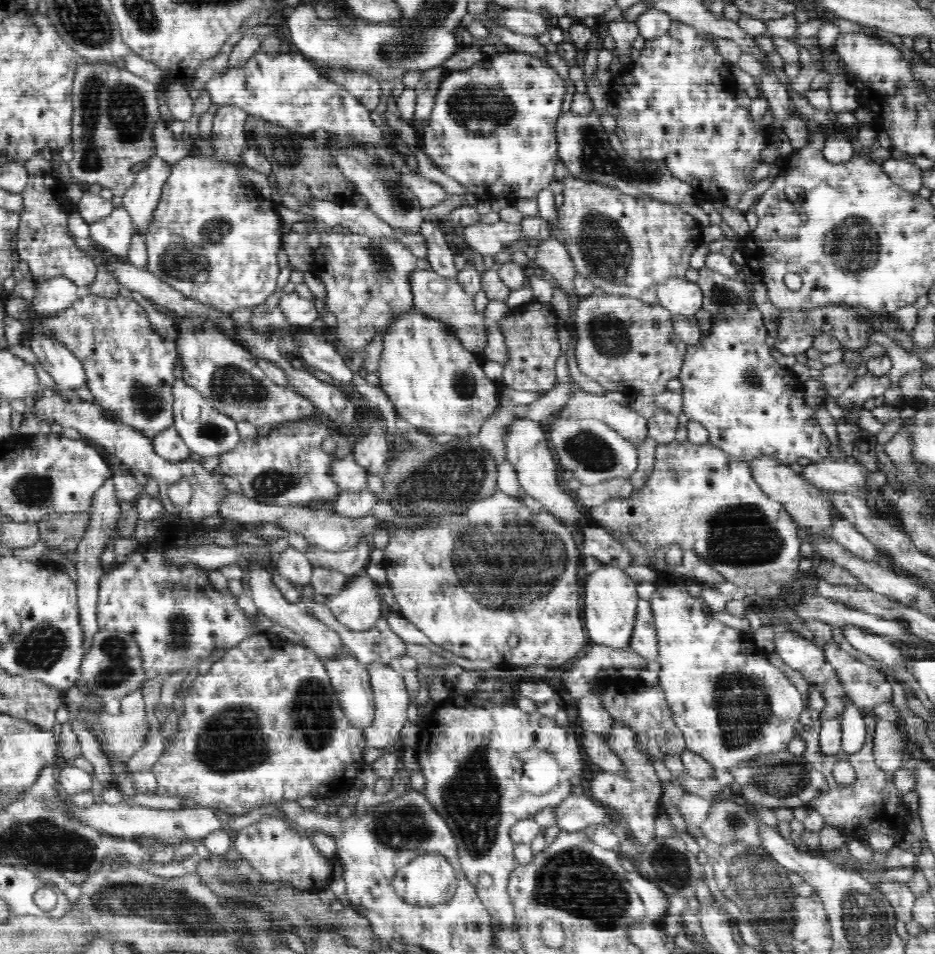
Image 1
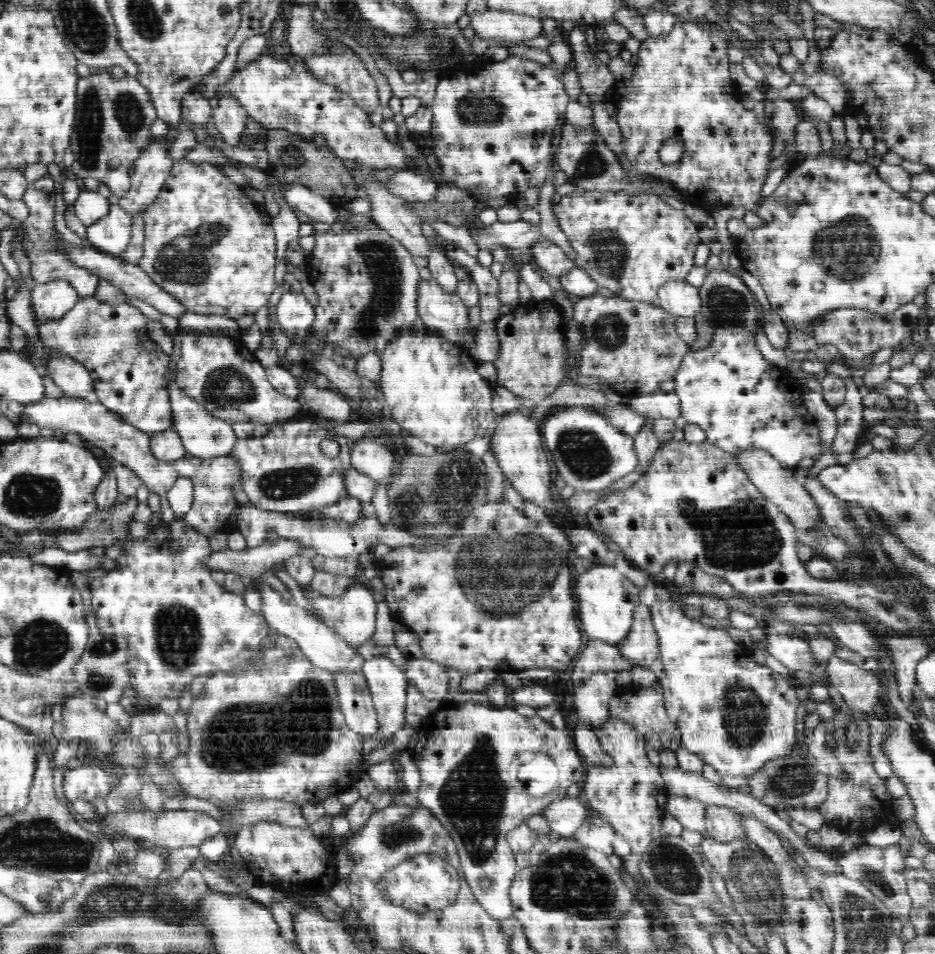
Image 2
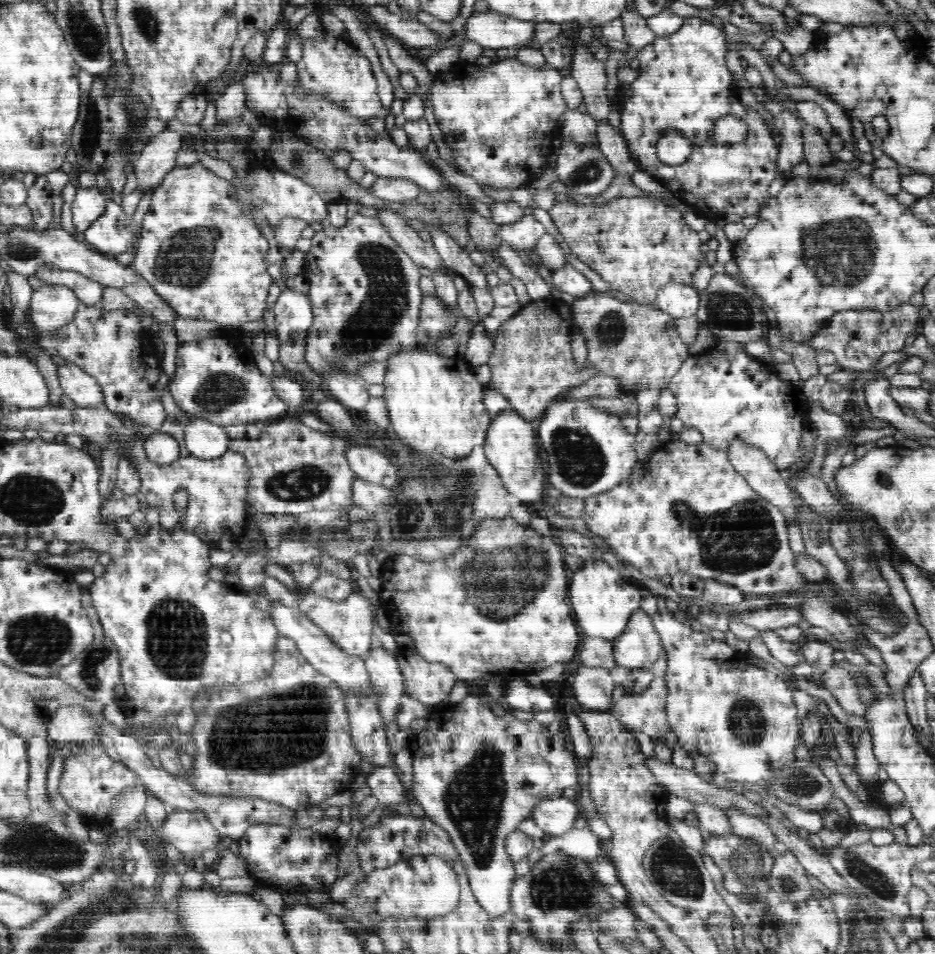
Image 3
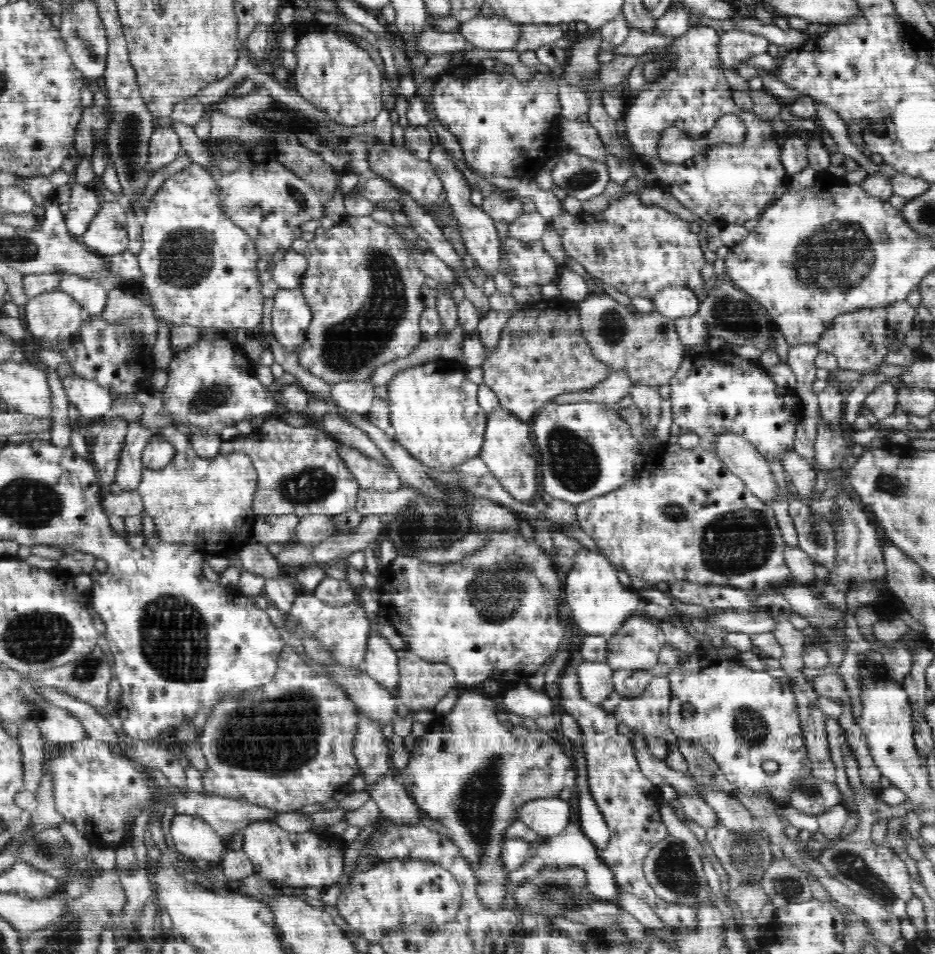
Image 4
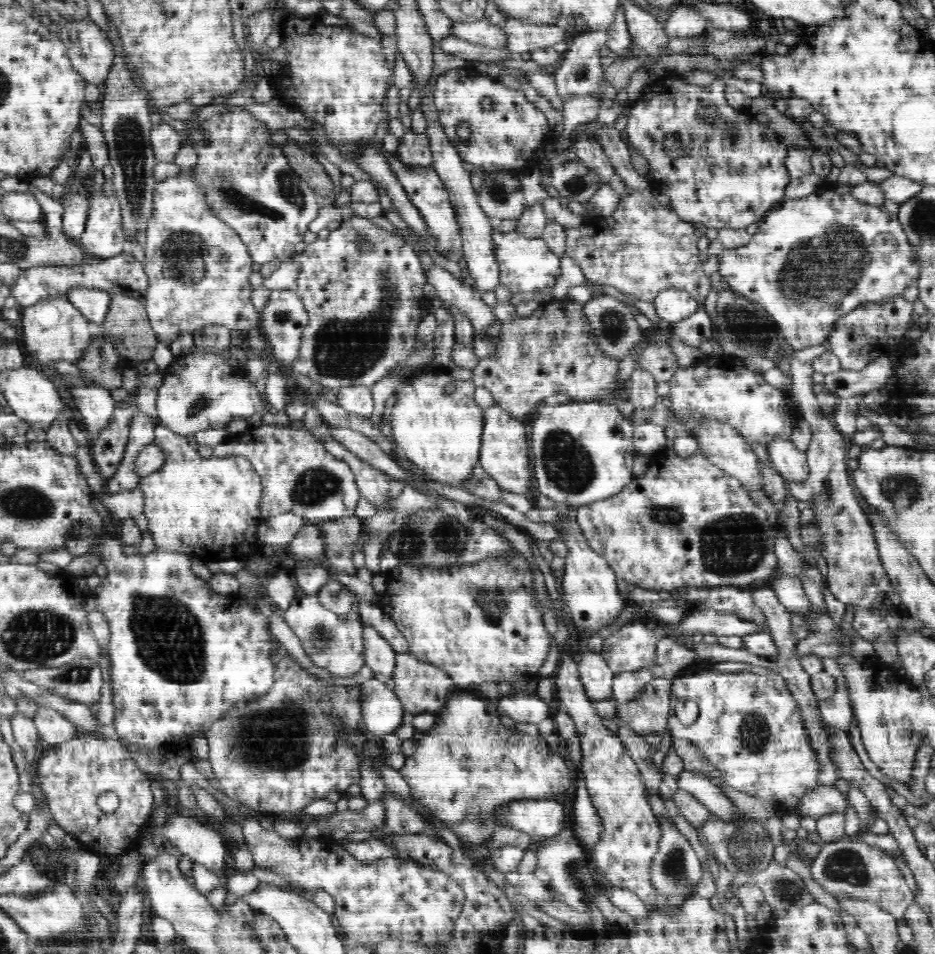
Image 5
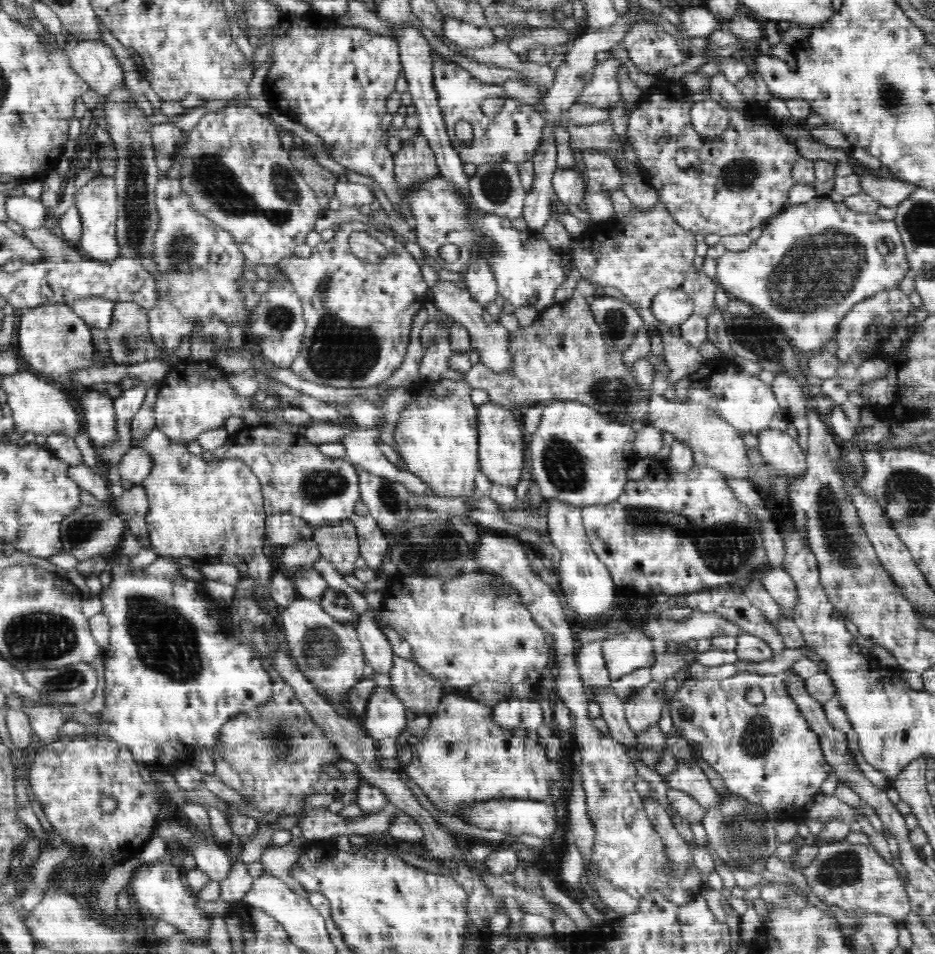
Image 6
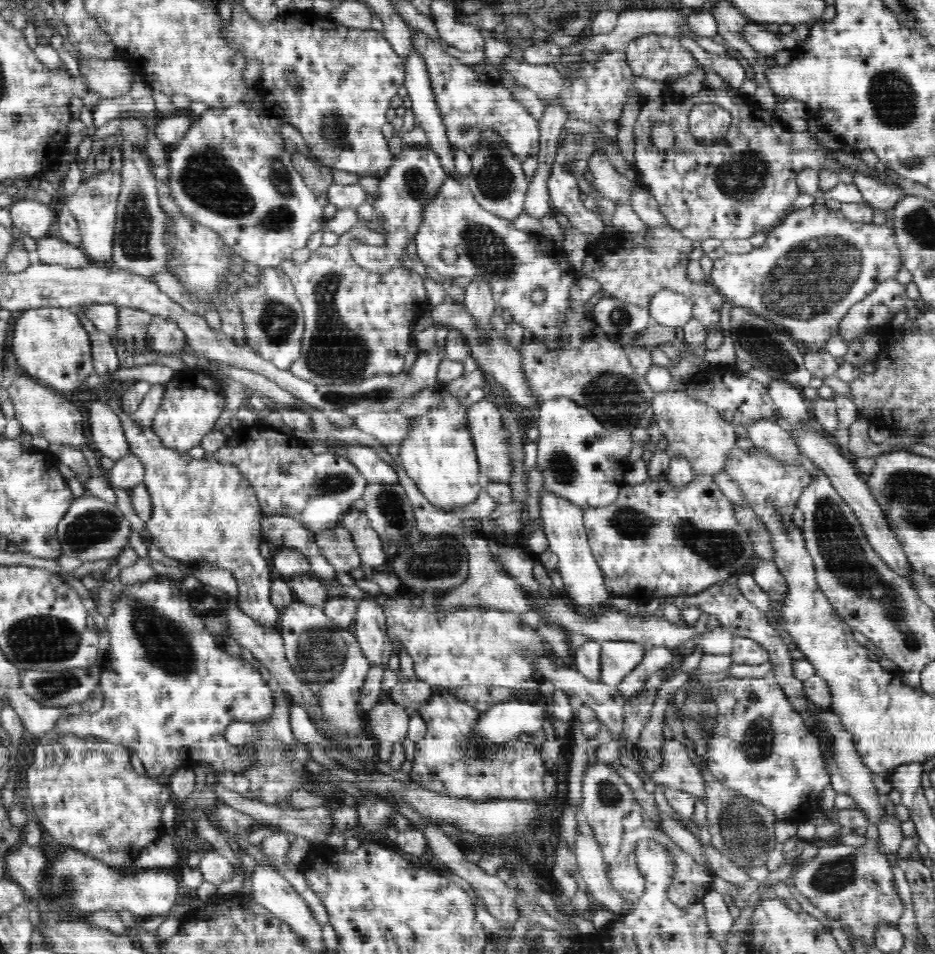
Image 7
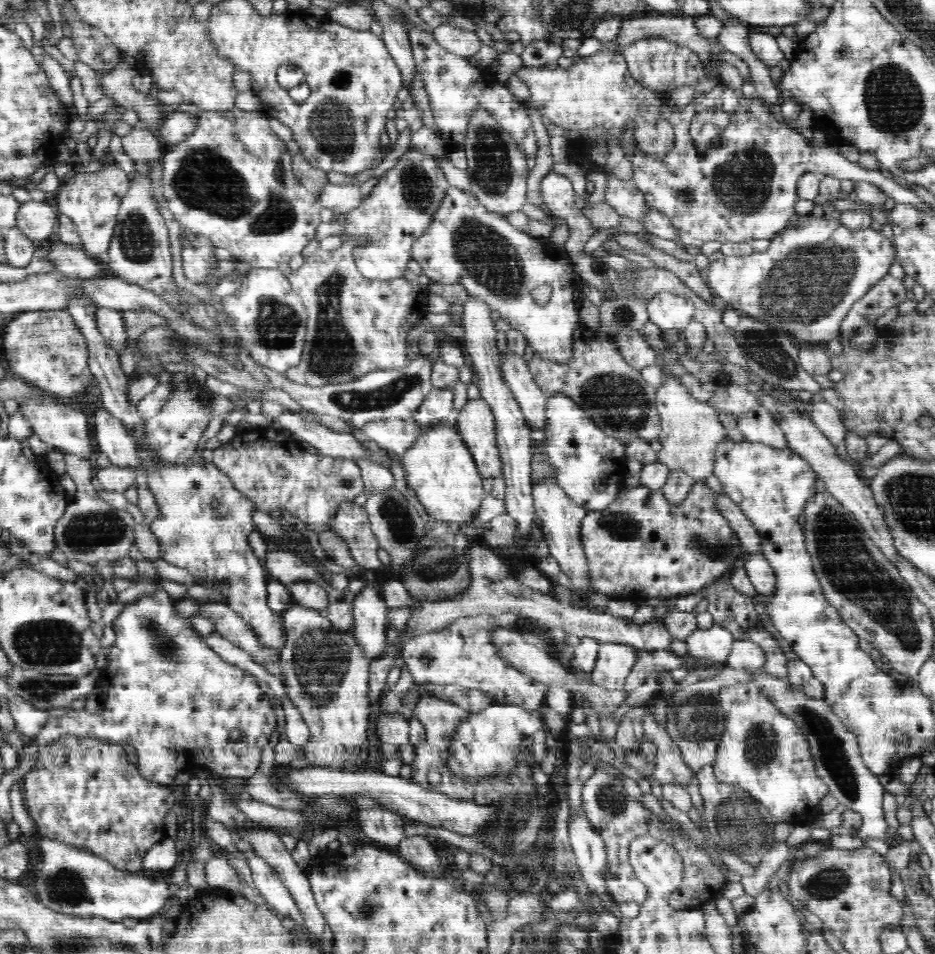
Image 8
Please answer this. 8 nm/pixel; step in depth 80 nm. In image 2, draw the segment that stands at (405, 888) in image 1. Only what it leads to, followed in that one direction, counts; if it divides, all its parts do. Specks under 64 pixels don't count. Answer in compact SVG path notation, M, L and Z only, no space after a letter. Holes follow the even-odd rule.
M416 855L392 867L382 878L390 904L401 905L413 913L430 912L454 904L460 889L458 871L438 855Z

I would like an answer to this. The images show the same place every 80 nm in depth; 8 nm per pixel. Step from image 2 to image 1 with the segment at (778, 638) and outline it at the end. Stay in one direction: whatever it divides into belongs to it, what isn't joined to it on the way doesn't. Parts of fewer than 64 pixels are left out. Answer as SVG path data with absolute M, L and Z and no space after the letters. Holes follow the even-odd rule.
M785 632L782 634L775 634L774 636L774 652L780 656L782 661L790 668L800 671L802 677L806 679L809 685L812 685L821 692L825 700L825 709L820 713L819 722L821 720L828 720L828 718L838 718L842 716L844 709L844 702L846 702L845 692L834 673L832 665L826 662L824 650L819 648L814 641L811 640L809 635L800 635L797 632Z

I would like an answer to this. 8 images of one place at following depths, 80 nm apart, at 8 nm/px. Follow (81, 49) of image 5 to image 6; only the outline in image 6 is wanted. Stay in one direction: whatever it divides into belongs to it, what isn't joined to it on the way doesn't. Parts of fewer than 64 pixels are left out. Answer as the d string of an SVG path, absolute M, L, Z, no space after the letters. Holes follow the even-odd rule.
M68 33L64 51L68 53L71 67L80 78L103 97L124 84L122 66L105 43L81 40L76 34Z

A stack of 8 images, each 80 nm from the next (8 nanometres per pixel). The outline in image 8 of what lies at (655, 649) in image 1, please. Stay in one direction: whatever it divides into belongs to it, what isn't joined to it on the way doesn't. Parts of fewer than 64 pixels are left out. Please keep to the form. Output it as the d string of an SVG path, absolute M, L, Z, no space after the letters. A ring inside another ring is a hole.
M602 643L590 680L606 691L625 690L625 681L638 660L639 652L629 645Z

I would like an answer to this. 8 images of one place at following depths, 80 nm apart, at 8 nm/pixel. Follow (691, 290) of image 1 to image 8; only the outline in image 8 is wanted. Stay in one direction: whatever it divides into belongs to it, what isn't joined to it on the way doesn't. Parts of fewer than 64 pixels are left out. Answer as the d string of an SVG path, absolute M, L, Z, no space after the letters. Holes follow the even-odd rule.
M662 291L647 300L647 313L662 331L681 331L693 319L695 306L684 296Z

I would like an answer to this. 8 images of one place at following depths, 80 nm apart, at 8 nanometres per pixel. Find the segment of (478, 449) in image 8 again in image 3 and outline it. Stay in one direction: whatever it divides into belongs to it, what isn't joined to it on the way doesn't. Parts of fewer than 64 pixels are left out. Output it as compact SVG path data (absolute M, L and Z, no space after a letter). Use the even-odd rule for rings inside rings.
M507 410L494 417L487 429L486 440L483 444L485 457L487 462L495 468L510 497L523 504L540 500L546 486L546 468L538 456L539 440L536 440L536 434L534 434L536 430L532 426L532 421L528 422L525 417Z

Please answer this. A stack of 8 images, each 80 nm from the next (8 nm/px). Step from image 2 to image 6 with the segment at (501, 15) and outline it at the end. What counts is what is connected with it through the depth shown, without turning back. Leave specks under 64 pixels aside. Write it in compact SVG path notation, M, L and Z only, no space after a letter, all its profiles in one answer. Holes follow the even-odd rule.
M443 16L443 36L463 48L484 48L498 42L491 28L477 27L448 16Z

